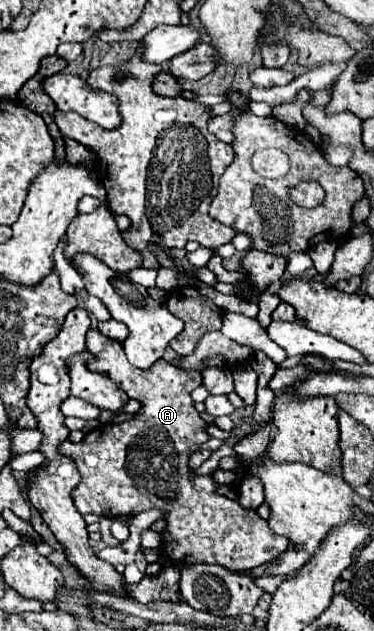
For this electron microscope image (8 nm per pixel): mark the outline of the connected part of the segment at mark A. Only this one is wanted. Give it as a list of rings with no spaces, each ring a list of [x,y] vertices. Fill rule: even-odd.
[[[99,330],[87,332],[87,350],[95,354],[95,362],[89,364],[89,368],[97,372],[107,372],[117,386],[129,396],[141,402],[141,408],[135,412],[133,420],[119,422],[115,426],[103,426],[98,430],[92,430],[85,435],[80,442],[63,440],[59,444],[59,454],[71,458],[81,472],[81,482],[73,492],[75,506],[81,514],[97,514],[105,518],[119,518],[119,516],[135,516],[145,510],[161,510],[167,520],[165,534],[161,540],[163,554],[177,562],[177,566],[189,566],[189,564],[219,564],[231,572],[257,568],[277,556],[281,556],[289,548],[289,540],[271,532],[267,520],[263,520],[255,510],[243,508],[237,500],[229,500],[217,492],[217,482],[213,476],[197,476],[189,468],[189,456],[201,448],[203,442],[207,442],[211,436],[207,434],[207,422],[199,416],[199,412],[193,406],[191,392],[201,384],[203,376],[199,370],[179,370],[177,366],[157,360],[151,368],[139,370],[133,368],[123,352],[121,342],[111,340],[103,336]]]

